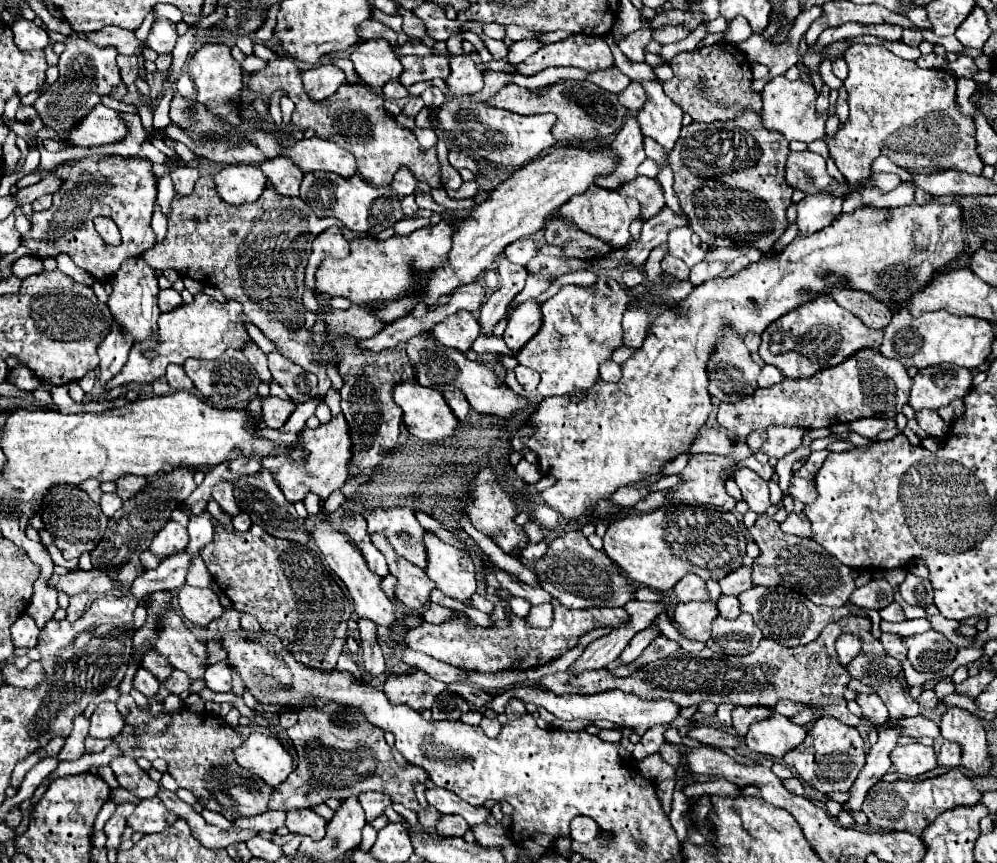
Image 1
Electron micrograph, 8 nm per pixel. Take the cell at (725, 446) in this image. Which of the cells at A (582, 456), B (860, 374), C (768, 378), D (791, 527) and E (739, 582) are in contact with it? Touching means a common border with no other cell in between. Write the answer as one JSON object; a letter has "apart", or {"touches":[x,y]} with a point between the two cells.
{"A":{"touches":[692,440]},"B":{"touches":[725,430]},"C":"apart","D":"apart","E":"apart"}

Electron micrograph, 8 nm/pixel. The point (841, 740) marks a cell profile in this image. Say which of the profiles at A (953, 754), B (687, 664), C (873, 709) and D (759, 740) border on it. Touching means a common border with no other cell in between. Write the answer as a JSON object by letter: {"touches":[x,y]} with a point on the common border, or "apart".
{"A":"apart","B":{"touches":[837,720]},"C":"apart","D":{"touches":[795,747]}}

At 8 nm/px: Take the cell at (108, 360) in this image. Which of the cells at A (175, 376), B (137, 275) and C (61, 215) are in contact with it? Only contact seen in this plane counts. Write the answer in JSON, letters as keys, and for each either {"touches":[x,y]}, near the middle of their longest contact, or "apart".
{"A":"apart","B":{"touches":[123,331]},"C":"apart"}

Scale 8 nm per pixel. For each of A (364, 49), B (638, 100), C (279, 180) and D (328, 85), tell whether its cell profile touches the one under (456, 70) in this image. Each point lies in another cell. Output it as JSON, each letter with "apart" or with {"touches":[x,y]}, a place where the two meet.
{"A":"apart","B":"apart","C":"apart","D":"apart"}

